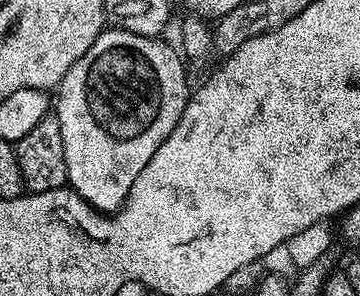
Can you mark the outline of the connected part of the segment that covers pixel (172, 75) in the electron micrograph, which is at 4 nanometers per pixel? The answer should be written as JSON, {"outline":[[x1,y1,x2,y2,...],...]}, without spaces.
{"outline":[[106,28,55,91,54,116,62,128,68,186,102,214,111,216,123,206,138,172,174,132,188,103,185,59,164,40]]}

